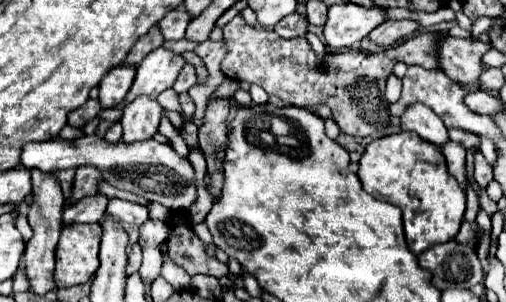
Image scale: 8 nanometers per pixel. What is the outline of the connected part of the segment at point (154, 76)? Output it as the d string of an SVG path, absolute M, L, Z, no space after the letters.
M165 46L155 48L137 66L137 74L135 74L133 86L131 86L127 98L123 100L123 104L119 104L115 108L109 108L109 110L101 110L99 118L115 122L115 120L121 118L123 106L129 104L133 98L137 98L141 94L157 98L163 90L173 88L173 84L175 84L175 80L177 80L177 76L179 76L183 66L185 66L185 58L181 54L171 52Z

